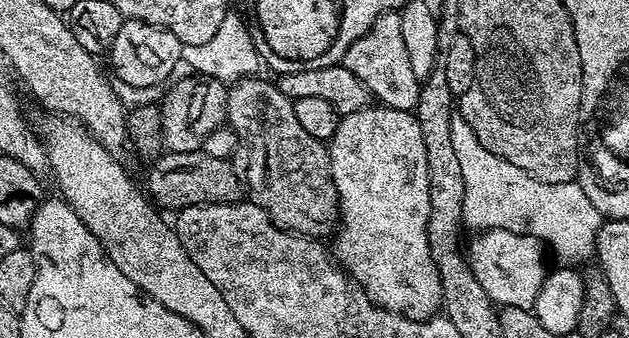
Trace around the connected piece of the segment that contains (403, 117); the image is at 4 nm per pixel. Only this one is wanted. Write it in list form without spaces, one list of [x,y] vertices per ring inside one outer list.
[[[367,107],[355,113],[345,114],[339,120],[334,136],[328,142],[330,151],[330,170],[334,186],[338,192],[338,220],[336,232],[333,234],[334,249],[332,245],[332,257],[341,268],[346,270],[347,275],[357,285],[365,289],[366,294],[371,297],[382,309],[393,313],[404,315],[408,319],[417,321],[428,321],[442,309],[442,284],[440,275],[436,271],[436,263],[432,259],[432,251],[428,243],[428,219],[430,218],[430,204],[428,203],[428,155],[424,155],[424,135],[420,135],[420,123],[413,112],[404,109],[388,109],[385,107]]]

